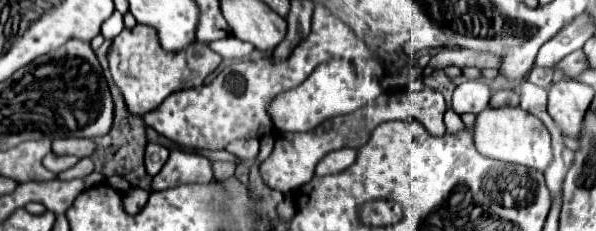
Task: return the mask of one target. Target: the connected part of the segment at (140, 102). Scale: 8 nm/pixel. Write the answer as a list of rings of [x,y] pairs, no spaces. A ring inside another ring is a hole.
[[[137,24],[135,28],[125,28],[119,36],[113,38],[111,50],[109,50],[109,66],[115,84],[125,96],[127,108],[131,114],[147,114],[155,110],[169,94],[191,88],[191,86],[201,86],[205,78],[219,66],[221,56],[213,52],[209,46],[203,42],[191,44],[183,48],[181,52],[165,52],[159,44],[157,30],[145,24]]]

